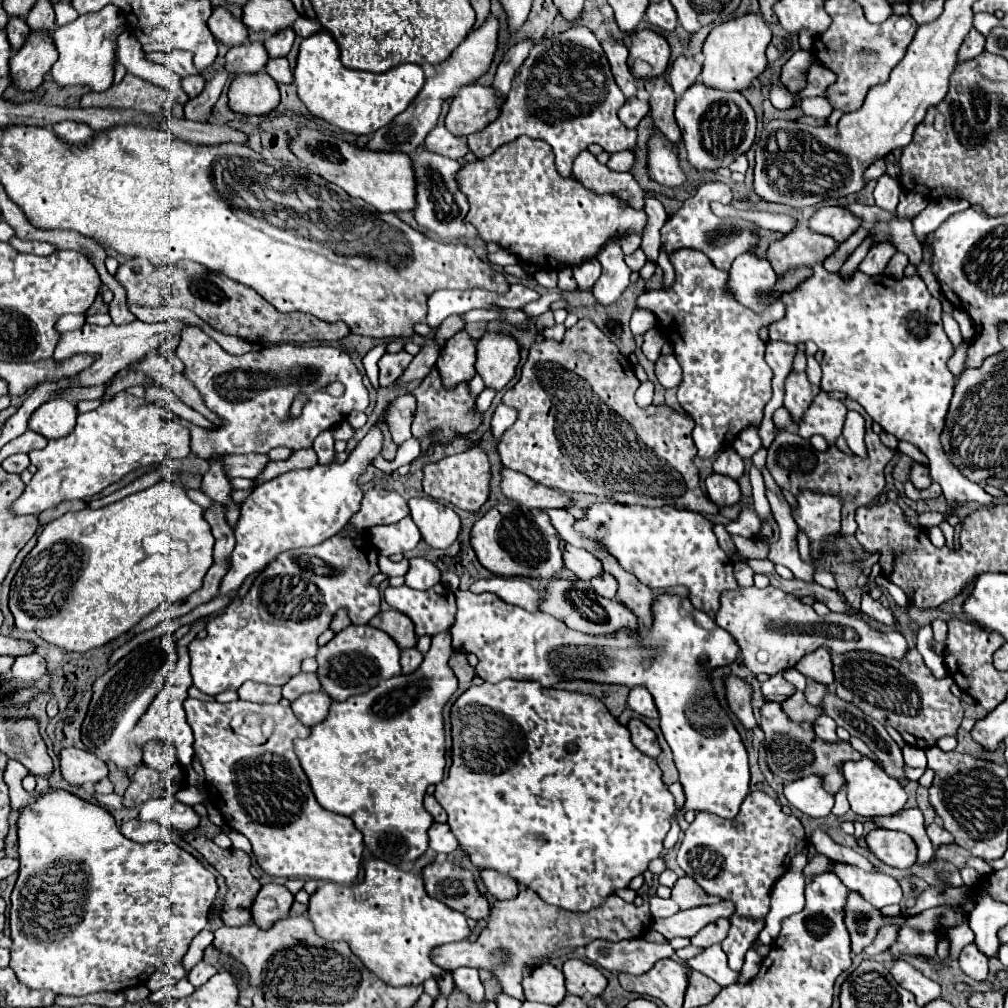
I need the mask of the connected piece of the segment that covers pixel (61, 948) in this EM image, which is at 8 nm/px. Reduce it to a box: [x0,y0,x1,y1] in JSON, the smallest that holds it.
[10,789,216,995]

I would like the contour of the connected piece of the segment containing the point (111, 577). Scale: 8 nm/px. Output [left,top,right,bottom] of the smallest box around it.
[10,481,214,653]

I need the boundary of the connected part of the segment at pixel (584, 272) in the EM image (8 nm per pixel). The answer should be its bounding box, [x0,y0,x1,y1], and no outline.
[574,259,600,289]

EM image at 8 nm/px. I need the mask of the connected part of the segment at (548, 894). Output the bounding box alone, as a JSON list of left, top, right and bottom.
[434,679,676,911]

